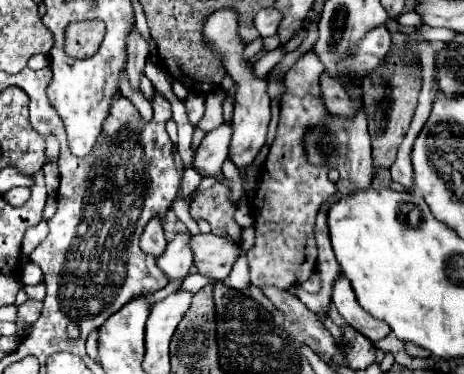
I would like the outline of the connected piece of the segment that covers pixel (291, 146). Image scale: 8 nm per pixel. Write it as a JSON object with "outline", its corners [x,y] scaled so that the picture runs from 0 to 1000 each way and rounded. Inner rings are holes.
{"outline":[[[659,136],[612,201],[612,254],[603,270],[595,366],[565,452],[560,500],[547,516],[550,652],[534,671],[534,703],[539,751],[552,767],[591,762],[599,773],[625,773],[629,762],[655,757],[681,719],[677,586],[703,527],[724,516],[724,495],[707,479],[707,457],[698,457],[698,447],[672,447],[659,430],[651,366],[672,329],[690,329],[690,318],[707,307],[685,238],[685,206],[694,190],[698,179],[690,179],[677,136]]]}

